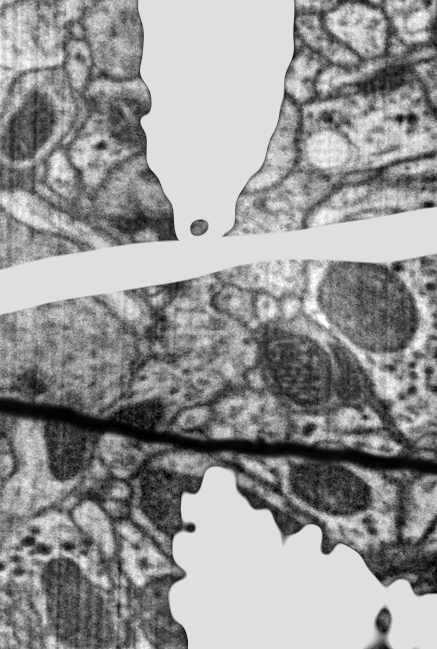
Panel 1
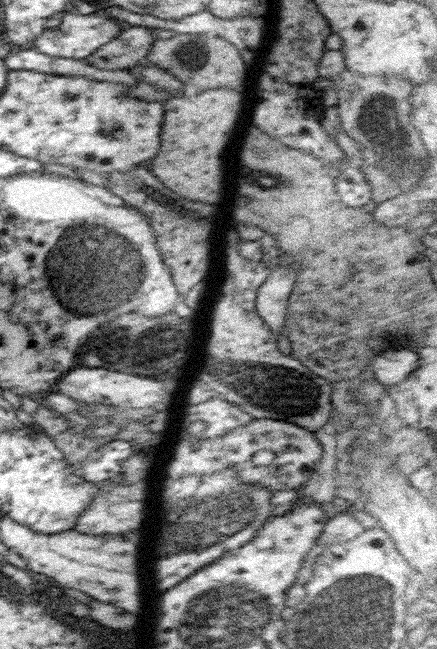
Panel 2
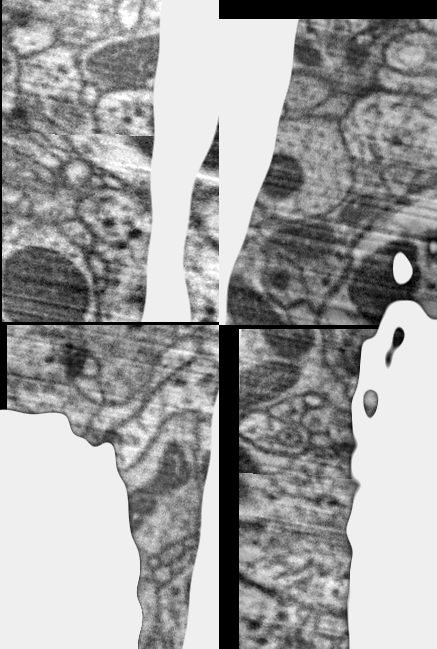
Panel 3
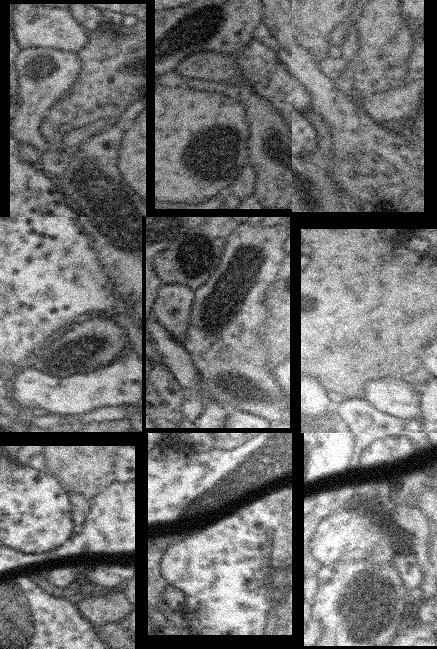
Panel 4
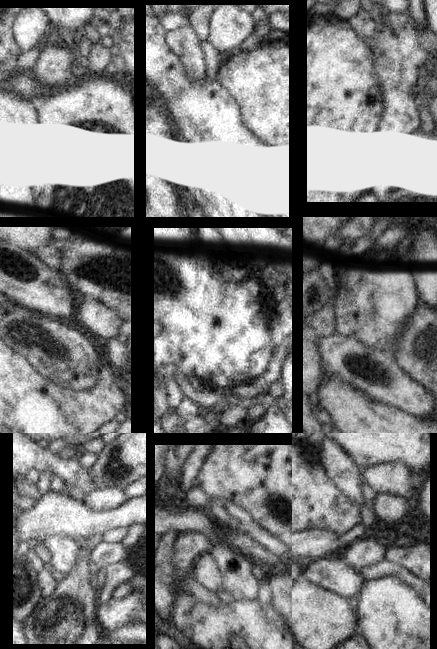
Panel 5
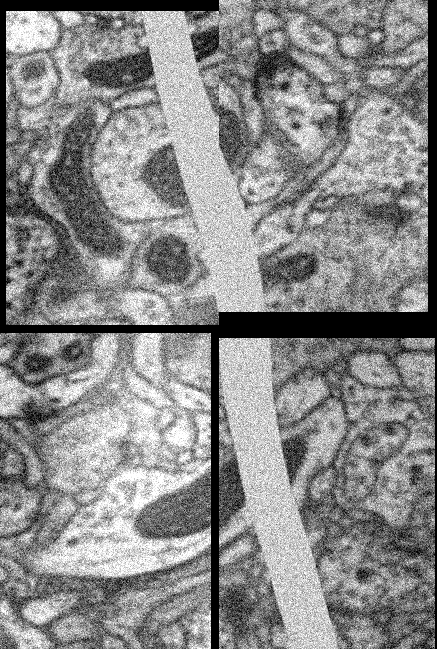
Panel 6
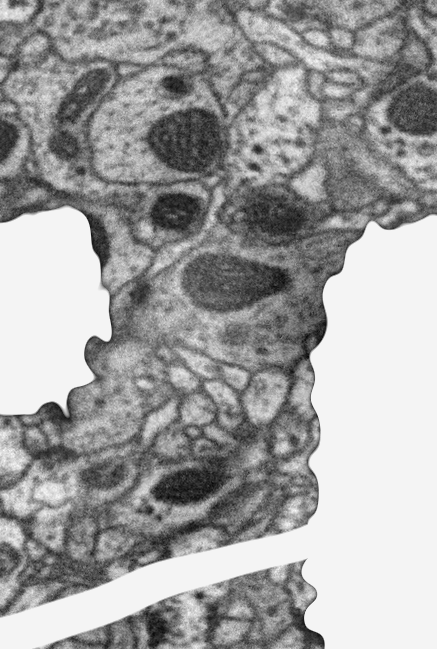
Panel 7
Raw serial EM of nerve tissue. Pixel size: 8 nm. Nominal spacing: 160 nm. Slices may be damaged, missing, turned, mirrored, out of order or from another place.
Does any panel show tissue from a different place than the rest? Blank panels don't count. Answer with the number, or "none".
5

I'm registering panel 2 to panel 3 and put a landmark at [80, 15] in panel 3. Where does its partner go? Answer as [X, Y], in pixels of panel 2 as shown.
[324, 340]

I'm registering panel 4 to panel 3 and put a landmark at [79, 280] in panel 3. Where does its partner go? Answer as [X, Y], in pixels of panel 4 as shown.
[332, 594]

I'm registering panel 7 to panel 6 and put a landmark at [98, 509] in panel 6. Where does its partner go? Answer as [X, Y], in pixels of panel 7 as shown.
[115, 477]

